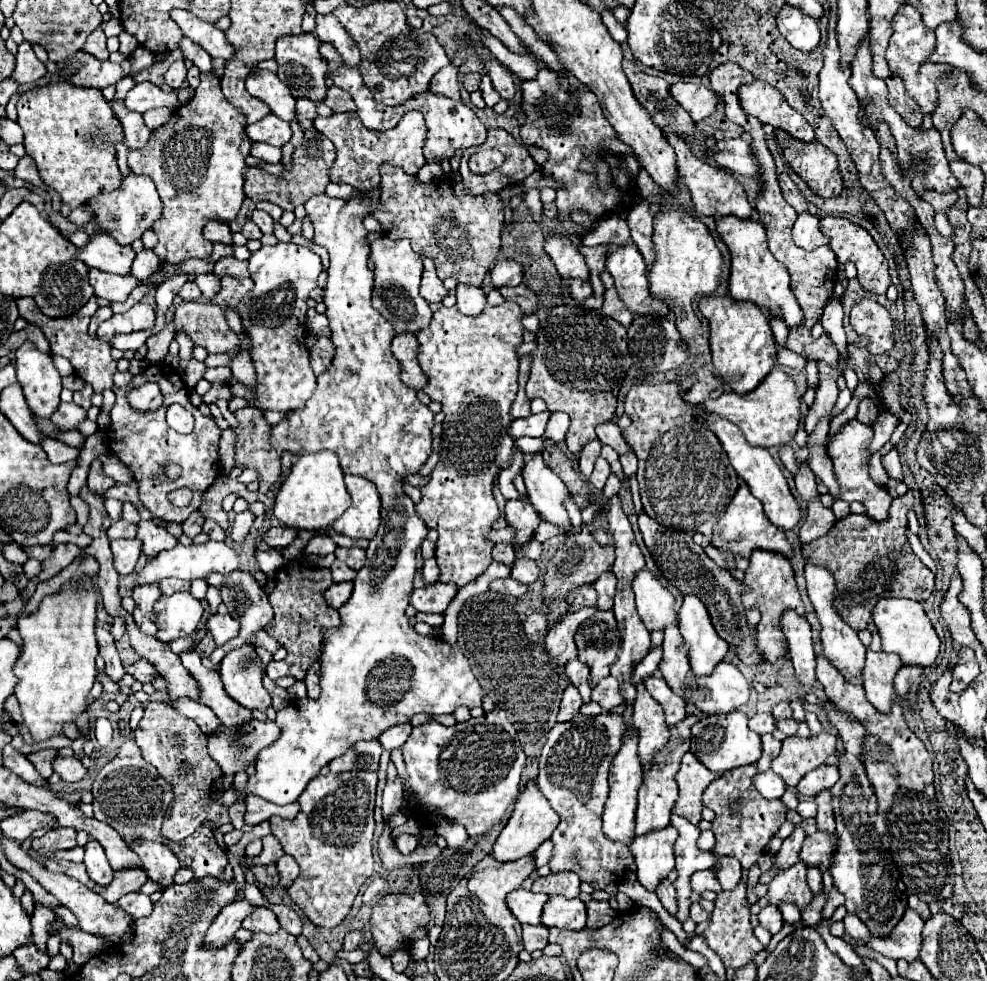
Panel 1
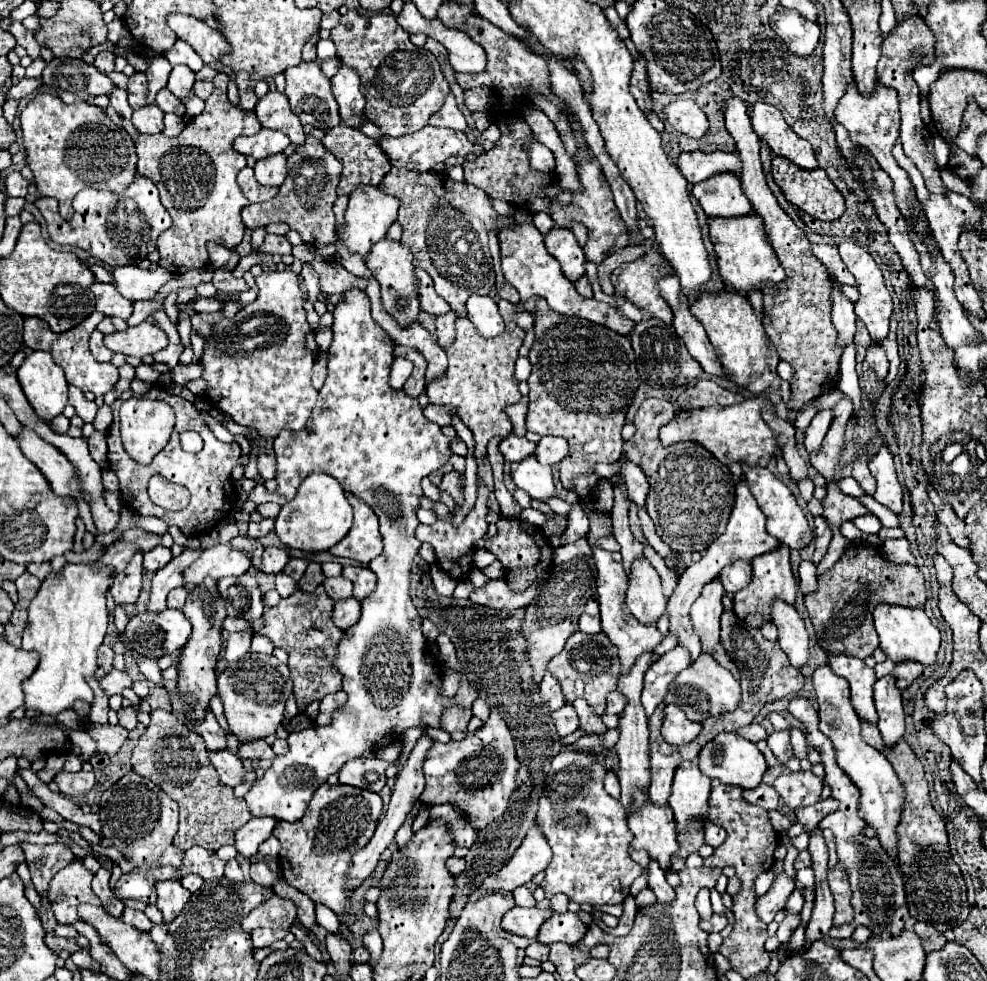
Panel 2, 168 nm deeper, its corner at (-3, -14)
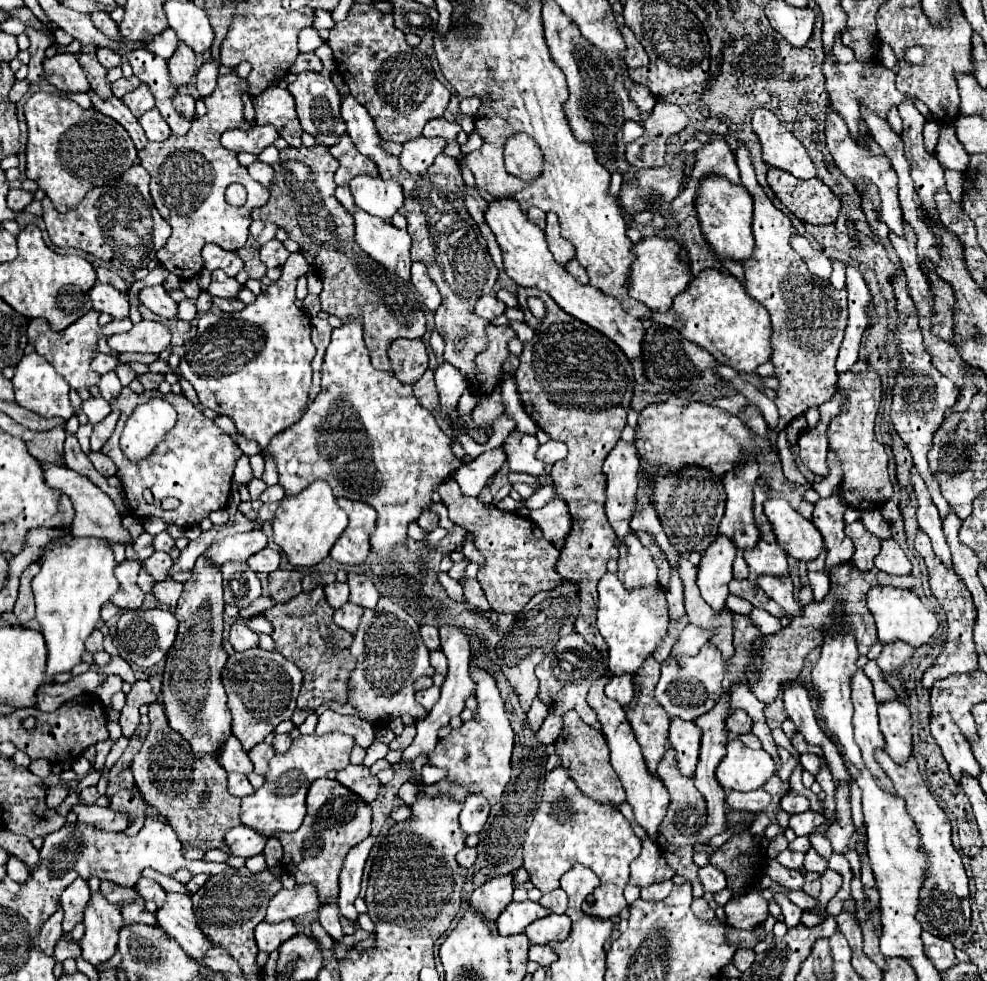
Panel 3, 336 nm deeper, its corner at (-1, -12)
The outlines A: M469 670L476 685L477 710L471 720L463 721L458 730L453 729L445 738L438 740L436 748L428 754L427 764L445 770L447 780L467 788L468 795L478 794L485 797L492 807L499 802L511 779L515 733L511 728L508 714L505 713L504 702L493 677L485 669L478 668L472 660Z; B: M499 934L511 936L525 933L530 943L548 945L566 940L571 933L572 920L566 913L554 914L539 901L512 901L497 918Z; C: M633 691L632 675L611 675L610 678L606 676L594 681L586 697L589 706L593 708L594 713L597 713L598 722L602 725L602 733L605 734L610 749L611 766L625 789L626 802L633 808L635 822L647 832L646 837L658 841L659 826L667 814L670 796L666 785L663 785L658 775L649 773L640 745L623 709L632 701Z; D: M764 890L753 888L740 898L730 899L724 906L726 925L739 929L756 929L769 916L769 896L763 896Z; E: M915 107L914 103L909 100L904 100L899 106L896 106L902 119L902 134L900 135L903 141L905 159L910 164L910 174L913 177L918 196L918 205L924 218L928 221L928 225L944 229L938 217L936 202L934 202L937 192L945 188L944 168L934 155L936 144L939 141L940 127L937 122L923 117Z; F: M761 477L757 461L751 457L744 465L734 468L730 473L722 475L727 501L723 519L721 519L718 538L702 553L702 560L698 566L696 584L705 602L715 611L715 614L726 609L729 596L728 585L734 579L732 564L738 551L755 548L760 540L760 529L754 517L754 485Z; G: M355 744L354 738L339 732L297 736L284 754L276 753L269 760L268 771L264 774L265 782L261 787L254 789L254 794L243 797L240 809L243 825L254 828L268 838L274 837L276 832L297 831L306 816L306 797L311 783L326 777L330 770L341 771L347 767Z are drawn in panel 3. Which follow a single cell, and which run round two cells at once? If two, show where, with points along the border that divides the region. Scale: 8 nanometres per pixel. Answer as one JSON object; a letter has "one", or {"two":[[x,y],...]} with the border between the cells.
{"A":"one","B":{"two":[[551,913],[539,917],[524,931]]},"C":{"two":[[609,678],[603,687],[603,692],[622,707]]},"D":"one","E":{"two":[[927,119],[922,128],[922,136],[925,148],[933,154]]},"F":{"two":[[718,535],[724,534],[738,550]]},"G":"one"}

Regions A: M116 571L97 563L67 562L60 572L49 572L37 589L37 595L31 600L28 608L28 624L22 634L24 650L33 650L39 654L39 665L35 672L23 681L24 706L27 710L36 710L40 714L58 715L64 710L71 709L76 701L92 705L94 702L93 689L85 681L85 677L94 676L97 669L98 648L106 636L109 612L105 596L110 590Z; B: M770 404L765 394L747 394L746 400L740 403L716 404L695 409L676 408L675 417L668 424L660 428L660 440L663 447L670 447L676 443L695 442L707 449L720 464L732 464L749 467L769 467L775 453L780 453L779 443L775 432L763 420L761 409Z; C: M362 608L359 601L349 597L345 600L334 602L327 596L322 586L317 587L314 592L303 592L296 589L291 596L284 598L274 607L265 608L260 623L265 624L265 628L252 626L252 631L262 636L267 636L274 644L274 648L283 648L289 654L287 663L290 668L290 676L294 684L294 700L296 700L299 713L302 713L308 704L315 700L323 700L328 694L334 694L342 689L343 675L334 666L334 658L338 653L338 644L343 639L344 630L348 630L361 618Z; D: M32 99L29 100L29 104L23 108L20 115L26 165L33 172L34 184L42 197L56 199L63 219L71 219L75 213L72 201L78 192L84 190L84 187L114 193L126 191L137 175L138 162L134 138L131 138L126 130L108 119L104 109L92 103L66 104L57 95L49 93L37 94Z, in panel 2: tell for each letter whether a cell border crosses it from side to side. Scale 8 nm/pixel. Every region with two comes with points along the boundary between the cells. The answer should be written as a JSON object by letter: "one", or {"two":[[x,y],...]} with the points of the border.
{"A":"one","B":"one","C":{"two":[[334,602],[331,619],[343,631]]},"D":"one"}

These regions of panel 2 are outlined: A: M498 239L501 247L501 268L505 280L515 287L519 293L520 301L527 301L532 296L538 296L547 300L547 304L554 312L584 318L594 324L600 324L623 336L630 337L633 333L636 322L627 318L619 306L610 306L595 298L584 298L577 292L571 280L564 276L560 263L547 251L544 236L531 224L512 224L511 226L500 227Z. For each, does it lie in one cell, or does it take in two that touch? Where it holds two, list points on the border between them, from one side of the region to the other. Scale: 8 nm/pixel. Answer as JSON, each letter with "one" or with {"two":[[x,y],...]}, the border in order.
{"A":"one"}

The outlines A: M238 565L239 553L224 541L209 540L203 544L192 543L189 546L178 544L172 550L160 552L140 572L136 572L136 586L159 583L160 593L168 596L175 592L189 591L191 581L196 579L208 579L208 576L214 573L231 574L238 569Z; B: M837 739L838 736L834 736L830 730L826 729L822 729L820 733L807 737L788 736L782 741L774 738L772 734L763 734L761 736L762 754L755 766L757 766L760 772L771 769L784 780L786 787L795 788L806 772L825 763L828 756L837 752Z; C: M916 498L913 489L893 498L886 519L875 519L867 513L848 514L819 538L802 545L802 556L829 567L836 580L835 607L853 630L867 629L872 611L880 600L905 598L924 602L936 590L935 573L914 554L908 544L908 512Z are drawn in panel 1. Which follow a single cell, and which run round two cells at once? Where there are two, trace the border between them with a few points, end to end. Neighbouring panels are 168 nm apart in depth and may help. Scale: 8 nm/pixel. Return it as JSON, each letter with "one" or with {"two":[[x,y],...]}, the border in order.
{"A":{"two":[[190,581],[180,577],[169,576],[164,577],[158,582]]},"B":{"two":[[781,741],[780,751],[772,760],[771,768]]},"C":"one"}

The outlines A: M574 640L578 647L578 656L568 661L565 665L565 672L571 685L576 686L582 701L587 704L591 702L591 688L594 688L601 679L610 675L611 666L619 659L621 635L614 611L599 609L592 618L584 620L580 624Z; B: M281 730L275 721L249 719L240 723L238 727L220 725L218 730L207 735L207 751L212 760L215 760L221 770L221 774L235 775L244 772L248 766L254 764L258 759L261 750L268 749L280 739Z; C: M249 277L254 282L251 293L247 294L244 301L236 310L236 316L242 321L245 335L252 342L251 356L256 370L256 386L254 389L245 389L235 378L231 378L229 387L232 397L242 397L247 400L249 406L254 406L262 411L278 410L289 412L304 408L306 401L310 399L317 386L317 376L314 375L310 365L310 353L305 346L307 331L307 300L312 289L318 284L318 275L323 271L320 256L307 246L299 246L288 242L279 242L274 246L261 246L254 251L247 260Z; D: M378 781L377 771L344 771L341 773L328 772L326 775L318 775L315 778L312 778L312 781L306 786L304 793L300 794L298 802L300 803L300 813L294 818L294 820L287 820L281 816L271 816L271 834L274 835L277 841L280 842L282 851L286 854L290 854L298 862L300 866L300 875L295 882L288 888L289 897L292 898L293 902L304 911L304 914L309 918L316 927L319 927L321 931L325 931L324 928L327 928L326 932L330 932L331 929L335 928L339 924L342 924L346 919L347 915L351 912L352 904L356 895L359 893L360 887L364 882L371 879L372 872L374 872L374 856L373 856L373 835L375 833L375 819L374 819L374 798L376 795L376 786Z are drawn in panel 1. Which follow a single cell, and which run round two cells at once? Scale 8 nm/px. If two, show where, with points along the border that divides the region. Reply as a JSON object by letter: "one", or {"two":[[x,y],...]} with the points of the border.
{"A":{"two":[[577,658],[589,670],[588,684],[591,687]]},"B":"one","C":"one","D":"one"}

